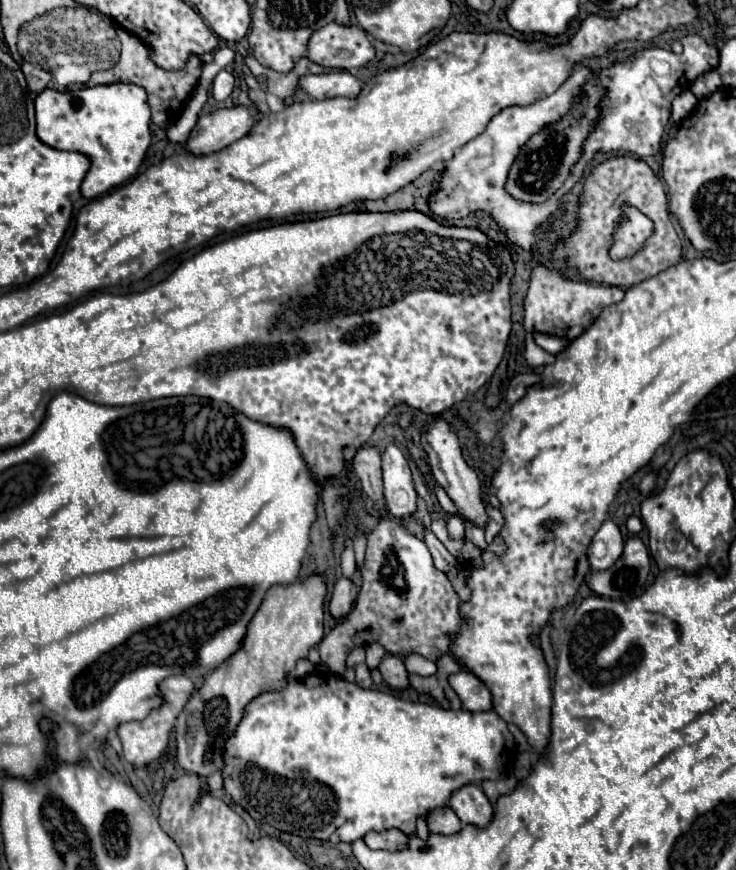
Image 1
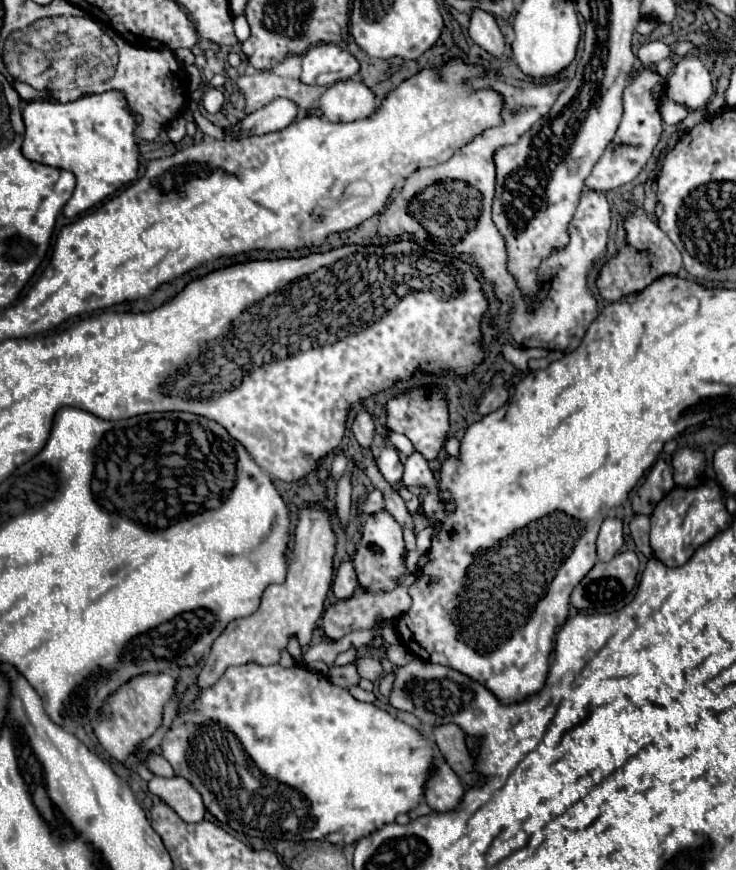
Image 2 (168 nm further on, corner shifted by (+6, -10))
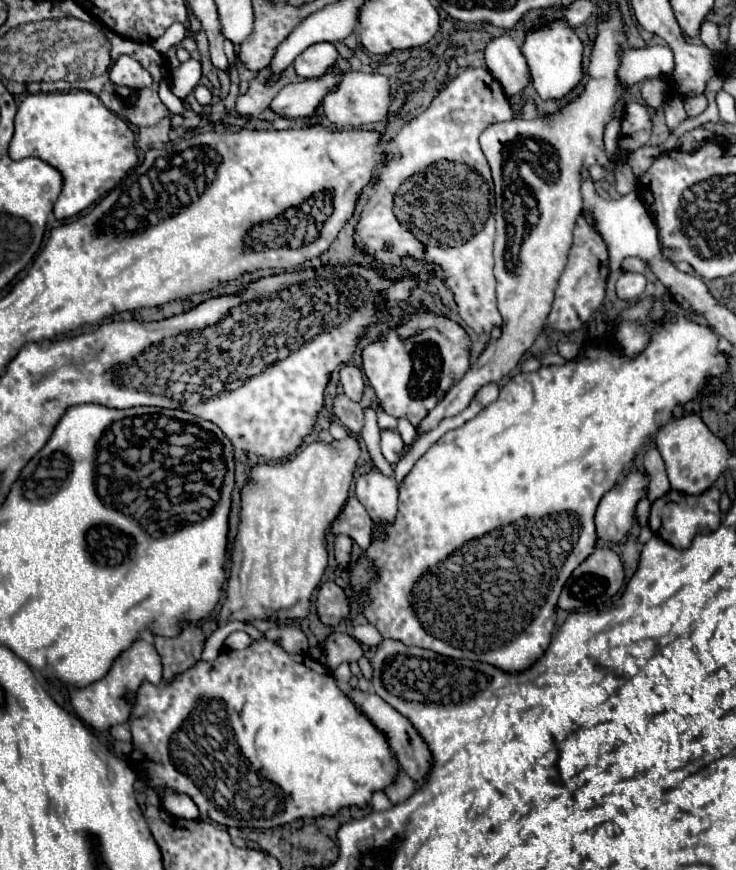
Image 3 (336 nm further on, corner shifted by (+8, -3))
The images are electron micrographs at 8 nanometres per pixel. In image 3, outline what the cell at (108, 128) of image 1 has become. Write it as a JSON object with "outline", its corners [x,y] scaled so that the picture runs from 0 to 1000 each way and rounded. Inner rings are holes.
{"outline":[[[125,106],[38,108],[24,122],[19,143],[22,152],[11,170],[16,184],[46,179],[87,202],[84,223],[73,234],[79,253],[95,251],[141,228],[188,186],[182,152]]]}

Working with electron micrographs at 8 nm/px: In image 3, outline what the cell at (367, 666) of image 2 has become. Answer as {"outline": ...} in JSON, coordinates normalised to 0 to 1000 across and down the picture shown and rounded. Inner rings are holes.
{"outline":[[[451,729],[446,731],[440,747],[446,752],[446,770],[457,770],[459,763],[465,761],[486,761],[495,754],[492,740],[481,736],[473,729]]]}

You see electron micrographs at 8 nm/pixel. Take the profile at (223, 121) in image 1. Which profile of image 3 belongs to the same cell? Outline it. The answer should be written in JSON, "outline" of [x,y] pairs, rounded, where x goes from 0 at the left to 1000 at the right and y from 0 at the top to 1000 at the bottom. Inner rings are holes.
{"outline":[[[459,76],[435,90],[424,90],[424,92],[413,92],[405,97],[386,99],[375,108],[375,113],[370,115],[367,126],[372,131],[389,133],[389,136],[424,133],[429,122],[438,117],[440,106],[446,106],[446,101],[454,101],[457,94],[462,92],[462,87],[457,83],[459,83]]]}

